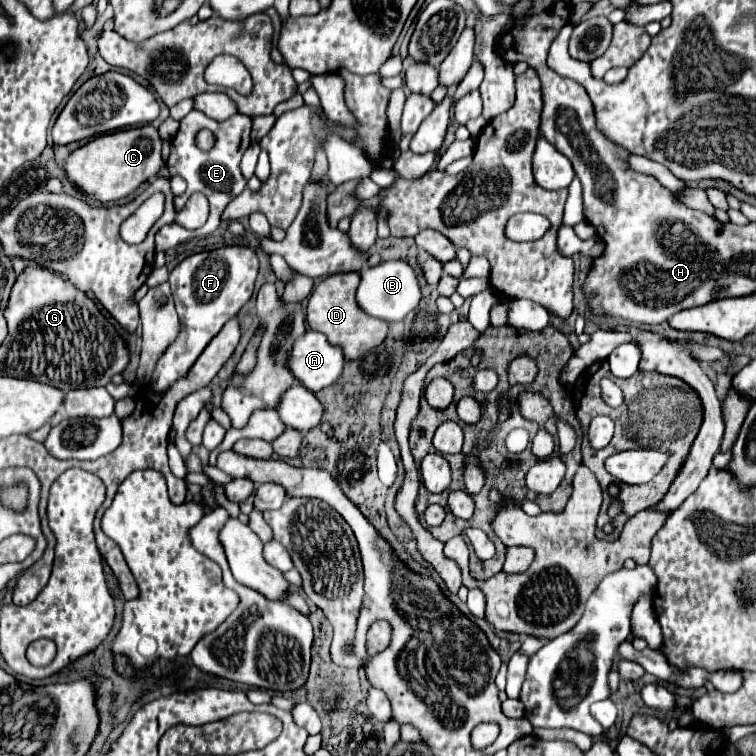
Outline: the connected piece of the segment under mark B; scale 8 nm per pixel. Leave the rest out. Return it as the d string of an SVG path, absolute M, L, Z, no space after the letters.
M382 261L376 267L362 269L360 277L362 281L356 291L356 303L370 317L378 317L390 323L390 321L402 321L410 311L418 309L422 293L416 273L406 261Z

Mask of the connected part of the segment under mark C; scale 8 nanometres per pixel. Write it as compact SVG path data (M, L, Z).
M144 125L98 135L90 143L74 149L66 157L64 173L66 179L74 183L84 195L108 203L132 195L132 191L136 191L144 181L160 175L162 167L162 141L158 129L152 125Z

